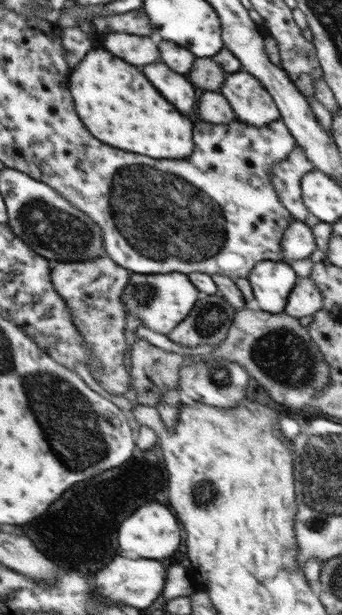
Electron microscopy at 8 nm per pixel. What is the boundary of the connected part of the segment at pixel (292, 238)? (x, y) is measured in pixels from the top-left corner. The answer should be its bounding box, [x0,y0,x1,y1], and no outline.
[282,219,316,264]

